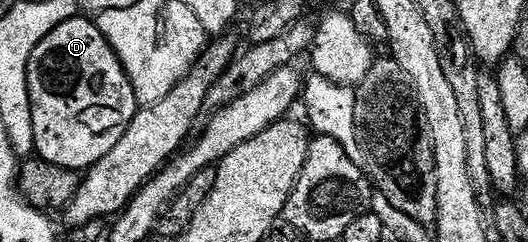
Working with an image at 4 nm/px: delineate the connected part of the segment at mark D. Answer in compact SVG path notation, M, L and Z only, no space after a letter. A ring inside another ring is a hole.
M86 16L72 18L60 24L54 31L48 32L44 36L44 40L32 52L30 63L27 66L28 92L30 93L30 107L32 108L32 132L34 133L34 149L37 157L43 158L46 162L56 164L65 170L76 170L79 172L85 172L100 160L104 160L104 156L108 156L108 152L112 152L112 148L116 148L116 144L120 144L120 136L124 136L128 124L138 115L140 109L136 92L132 88L132 84L128 80L120 60L116 56L112 44L100 32L97 21L90 19L89 22L84 17Z

